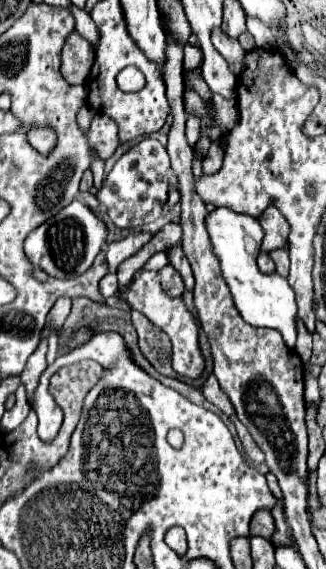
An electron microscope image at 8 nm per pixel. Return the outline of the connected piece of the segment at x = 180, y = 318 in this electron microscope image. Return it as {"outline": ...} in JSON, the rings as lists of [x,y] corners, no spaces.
{"outline":[[[143,270],[141,276],[137,276],[127,292],[127,302],[131,306],[131,310],[139,310],[141,314],[145,314],[155,326],[159,326],[173,344],[173,354],[171,354],[171,366],[179,376],[197,380],[203,370],[205,370],[205,360],[201,356],[199,350],[199,328],[197,322],[193,318],[193,314],[187,310],[187,306],[183,304],[183,298],[171,298],[163,286],[161,286],[161,278],[159,272],[147,272]]]}

